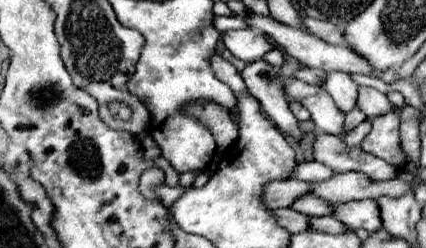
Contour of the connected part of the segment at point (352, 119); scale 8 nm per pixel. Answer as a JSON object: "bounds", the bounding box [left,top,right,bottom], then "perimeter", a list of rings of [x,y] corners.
{"bounds":[344,105,366,131],"perimeter":[[[356,105],[356,107],[346,115],[346,127],[344,127],[344,129],[350,131],[350,129],[354,129],[354,127],[356,127],[360,121],[364,121],[364,119],[366,119],[366,115],[364,115],[364,113],[360,111],[360,107]]]}

